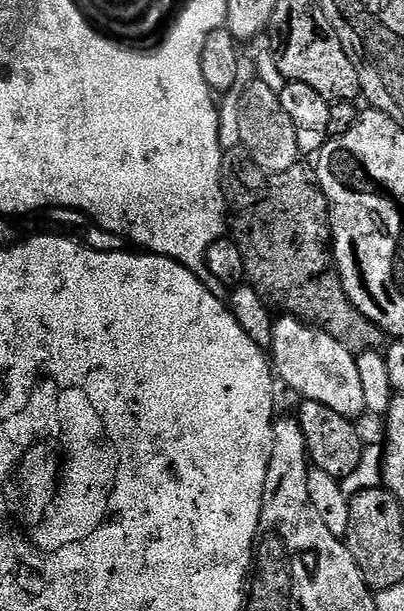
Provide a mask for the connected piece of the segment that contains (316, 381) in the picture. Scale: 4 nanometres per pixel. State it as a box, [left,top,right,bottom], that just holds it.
[270,316,365,420]

